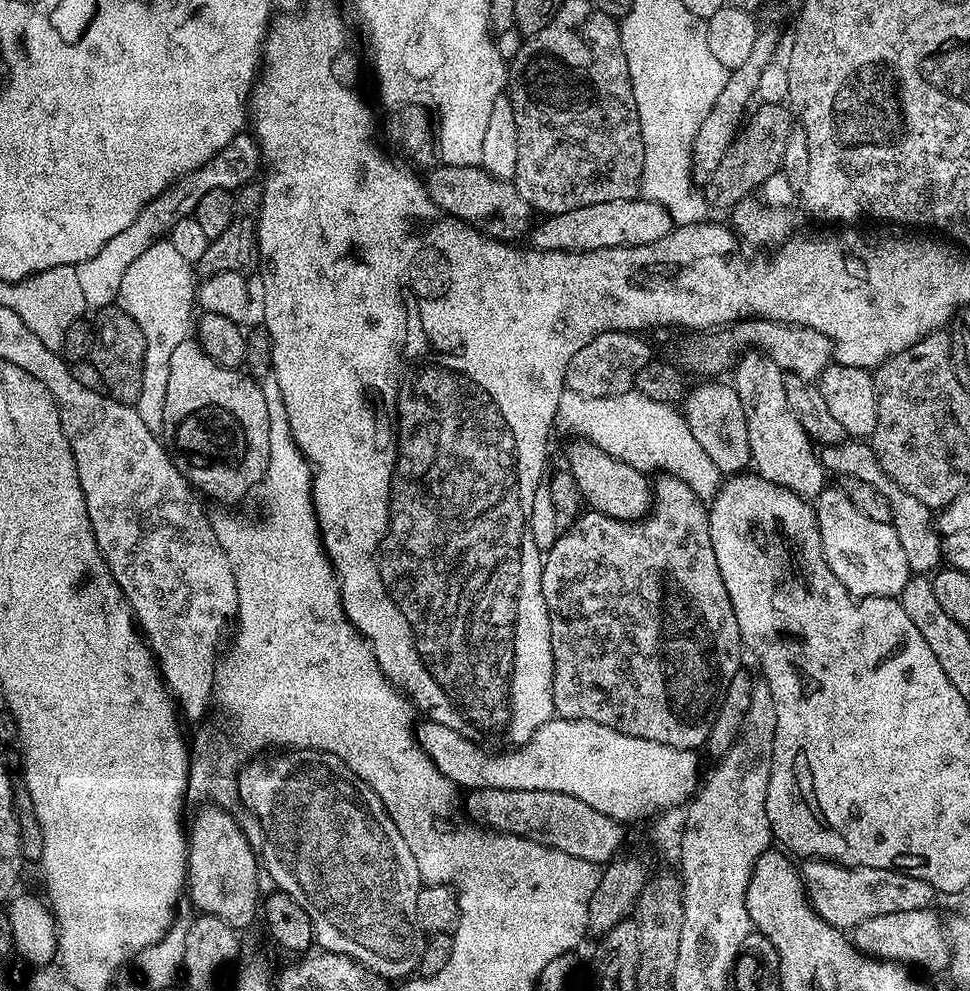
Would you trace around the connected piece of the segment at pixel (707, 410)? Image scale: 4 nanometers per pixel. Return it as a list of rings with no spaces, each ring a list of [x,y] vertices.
[[[719,381],[704,384],[687,393],[682,404],[682,415],[690,426],[690,432],[698,441],[698,446],[706,450],[710,462],[722,474],[740,474],[751,465],[750,434],[746,428],[746,414],[738,399],[735,387],[731,384],[718,384]]]

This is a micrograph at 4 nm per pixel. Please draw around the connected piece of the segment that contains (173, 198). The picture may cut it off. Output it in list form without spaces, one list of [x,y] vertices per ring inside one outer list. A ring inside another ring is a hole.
[[[243,132],[236,135],[214,158],[208,159],[158,198],[152,199],[130,226],[126,226],[117,237],[110,238],[94,257],[76,266],[86,306],[92,310],[111,307],[119,297],[126,270],[139,255],[144,254],[155,241],[163,239],[183,217],[193,215],[203,195],[216,189],[239,191],[257,177],[261,166],[260,145],[251,133]]]

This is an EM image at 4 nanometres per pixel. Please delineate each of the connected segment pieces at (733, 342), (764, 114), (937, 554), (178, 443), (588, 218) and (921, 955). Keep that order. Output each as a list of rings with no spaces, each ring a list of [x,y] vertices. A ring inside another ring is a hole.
[[[744,318],[723,330],[708,330],[697,336],[700,336],[697,340],[688,340],[681,346],[678,364],[685,373],[697,372],[698,375],[704,376],[700,378],[716,378],[720,376],[718,375],[719,372],[724,372],[727,368],[729,371],[735,365],[741,353],[748,347],[765,352],[779,368],[784,369],[785,373],[800,376],[809,382],[819,381],[822,370],[826,370],[834,360],[832,343],[828,341],[826,334],[818,334],[818,330],[810,330],[806,326],[798,326],[797,324],[780,324],[777,320]]]
[[[761,103],[759,107],[756,113],[752,112],[747,117],[731,148],[719,163],[718,170],[713,173],[708,184],[703,185],[704,198],[713,209],[735,209],[741,200],[749,199],[771,175],[781,171],[786,142],[794,129],[793,109],[787,103]]]
[[[845,438],[841,444],[821,447],[818,455],[821,464],[824,465],[825,473],[837,472],[837,477],[849,476],[858,478],[858,482],[867,482],[868,485],[874,486],[874,490],[878,490],[878,494],[882,494],[882,498],[886,498],[886,502],[890,502],[891,525],[896,529],[898,542],[902,542],[902,551],[906,553],[906,562],[913,573],[928,574],[941,567],[942,537],[934,527],[933,509],[918,502],[918,498],[906,494],[906,490],[902,490],[898,482],[894,482],[885,474],[871,443],[860,438]]]
[[[195,339],[182,341],[170,359],[162,436],[170,449],[172,464],[201,497],[209,496],[220,506],[232,506],[228,504],[246,499],[248,491],[263,481],[270,458],[270,415],[261,385],[243,371],[214,362]]]
[[[643,198],[598,202],[594,206],[566,210],[557,216],[545,215],[541,220],[544,221],[530,232],[531,247],[539,252],[593,252],[626,245],[648,245],[665,237],[674,227],[670,212]]]
[[[927,907],[922,910],[902,910],[902,914],[878,914],[878,918],[866,918],[866,922],[851,929],[850,943],[865,956],[893,960],[896,964],[913,969],[925,968],[928,972],[947,973],[948,963],[952,960],[952,947],[948,944],[945,925],[932,911],[931,907]]]

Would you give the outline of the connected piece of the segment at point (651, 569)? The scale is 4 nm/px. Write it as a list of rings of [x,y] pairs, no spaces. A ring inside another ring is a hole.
[[[664,474],[659,479],[662,487],[677,488],[680,492],[653,491],[652,506],[649,508],[647,516],[644,516],[641,520],[619,520],[618,518],[610,518],[601,512],[585,511],[569,523],[572,525],[565,532],[563,529],[557,535],[556,541],[552,543],[551,548],[547,549],[546,555],[543,557],[542,598],[546,602],[546,610],[550,618],[550,638],[552,639],[552,707],[555,715],[562,720],[589,720],[590,722],[598,722],[602,726],[610,726],[610,730],[618,730],[627,736],[646,738],[650,742],[662,742],[662,746],[700,750],[707,745],[708,735],[714,726],[714,718],[718,718],[718,710],[726,698],[726,690],[730,686],[730,678],[734,678],[734,674],[741,671],[740,652],[742,653],[742,641],[740,631],[738,630],[738,618],[734,618],[734,606],[730,606],[730,594],[726,594],[726,582],[722,582],[722,570],[718,570],[718,558],[714,558],[714,542],[710,542],[710,522],[708,521],[708,508],[705,501],[700,500],[698,494],[689,492],[686,482],[682,482],[676,476]]]

